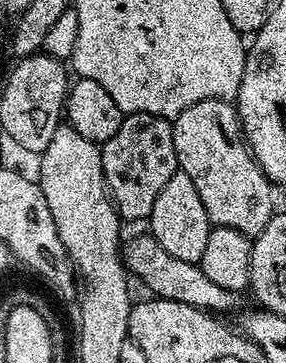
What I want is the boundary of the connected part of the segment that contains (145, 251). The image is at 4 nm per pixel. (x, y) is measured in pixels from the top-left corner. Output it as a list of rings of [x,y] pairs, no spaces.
[[[151,234],[144,236],[132,236],[119,245],[118,251],[123,259],[125,269],[133,277],[136,276],[142,283],[148,284],[153,297],[162,300],[173,300],[174,302],[186,302],[186,306],[200,308],[204,312],[213,314],[225,314],[231,308],[245,307],[245,293],[225,290],[222,286],[216,285],[213,280],[206,278],[206,274],[199,264],[182,262],[182,258],[174,258],[174,254],[166,254],[160,243]]]

